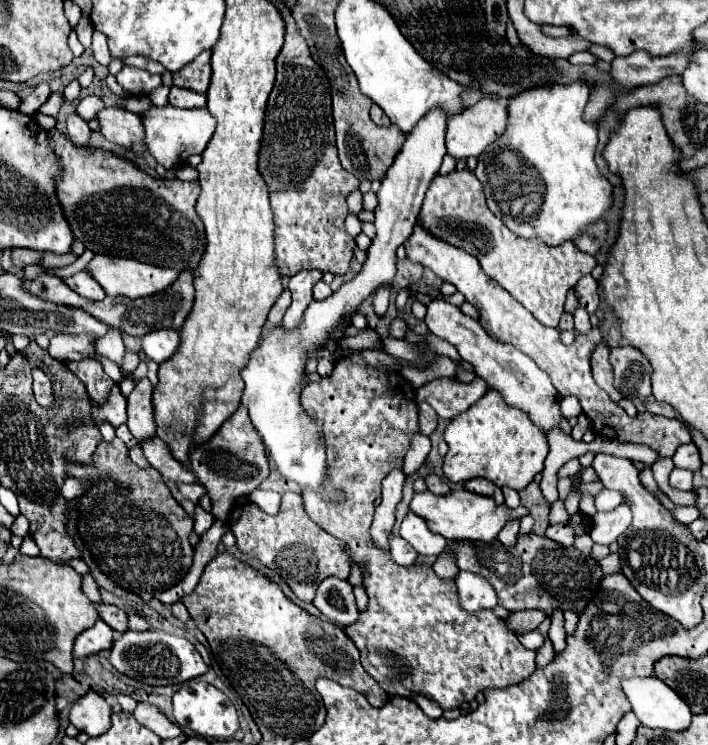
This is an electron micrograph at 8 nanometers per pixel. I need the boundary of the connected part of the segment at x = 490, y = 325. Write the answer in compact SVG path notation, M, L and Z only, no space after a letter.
M414 231L404 243L404 247L412 263L420 263L422 267L432 269L440 279L444 279L446 283L452 283L466 297L466 301L478 309L480 313L478 321L488 331L488 335L492 335L502 343L512 343L516 349L526 353L540 369L544 369L550 375L560 397L576 395L580 399L580 405L586 417L592 421L594 425L592 429L596 435L618 439L622 443L642 443L654 449L658 455L674 455L674 451L680 445L692 441L686 425L678 419L668 419L654 413L638 413L638 417L630 419L626 411L618 403L608 399L608 395L594 383L592 371L590 371L590 355L596 349L596 345L602 343L602 335L598 327L594 327L588 335L576 337L572 345L564 345L560 343L560 335L556 333L556 329L544 327L538 319L532 317L532 313L520 307L520 303L508 291L504 291L500 285L488 279L488 275L482 271L474 255L432 237L428 231L426 233Z

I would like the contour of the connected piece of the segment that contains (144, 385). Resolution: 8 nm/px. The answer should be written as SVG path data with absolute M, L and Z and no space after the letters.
M148 377L136 381L134 391L126 397L128 399L128 429L140 441L152 437L156 433L154 425L154 411L152 411L152 385Z

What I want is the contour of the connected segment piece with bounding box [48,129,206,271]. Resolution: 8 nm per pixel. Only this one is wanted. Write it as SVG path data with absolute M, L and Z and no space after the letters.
M56 129L48 133L48 147L60 163L56 197L68 225L86 249L102 255L128 257L152 265L196 269L206 235L194 209L200 195L198 181L152 179L130 161L104 149L78 147Z

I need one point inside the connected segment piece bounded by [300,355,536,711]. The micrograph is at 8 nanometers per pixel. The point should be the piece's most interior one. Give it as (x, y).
(414, 638)

